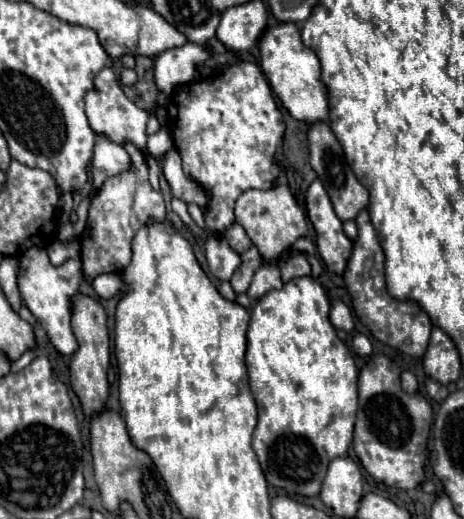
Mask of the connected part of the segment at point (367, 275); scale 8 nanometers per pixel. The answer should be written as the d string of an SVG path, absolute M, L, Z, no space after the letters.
M367 210L359 212L355 222L359 228L359 236L355 240L353 254L351 254L347 268L345 268L345 274L343 274L347 294L351 296L351 302L353 302L353 310L379 342L389 344L393 348L399 348L401 352L405 352L409 356L421 358L429 346L433 324L431 324L427 312L421 310L419 304L397 302L395 298L391 298L387 294L387 288L385 288L385 254L383 254L383 248L377 240L377 234L373 230L373 224L369 220Z

